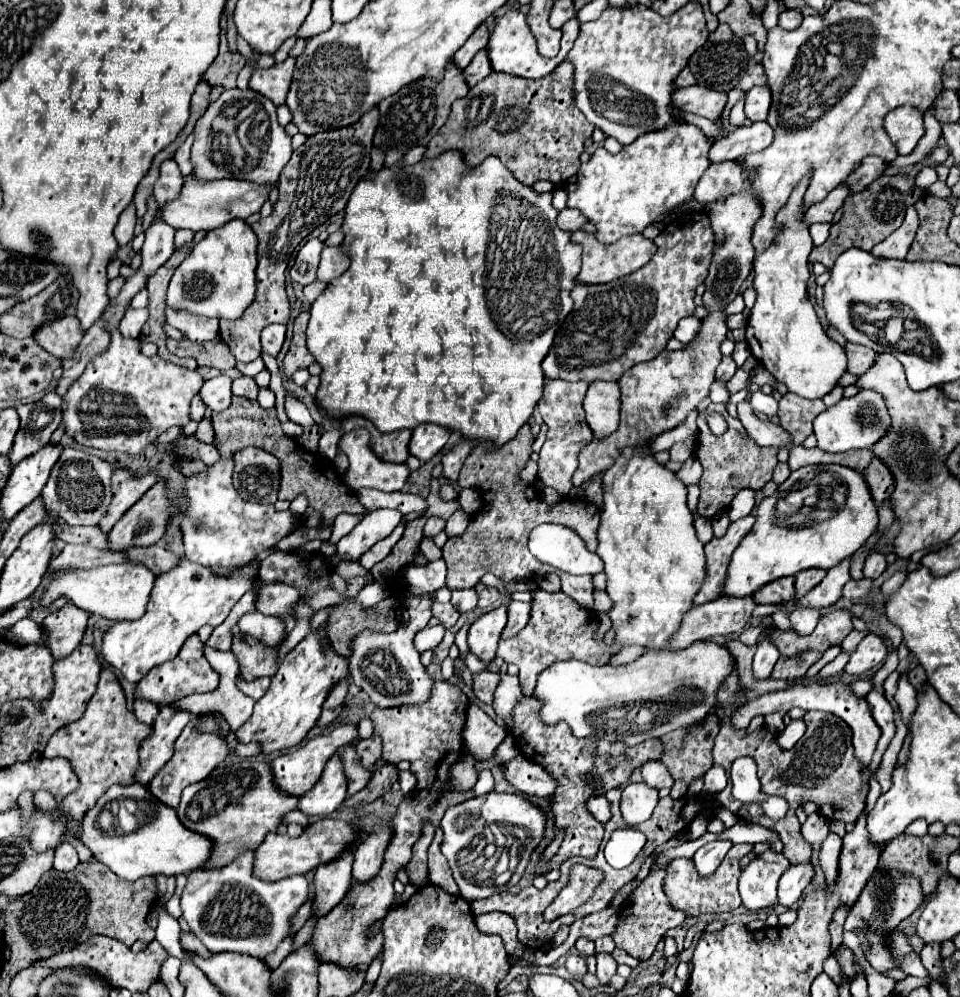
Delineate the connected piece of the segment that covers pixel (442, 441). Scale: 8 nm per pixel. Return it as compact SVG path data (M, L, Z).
M424 423L412 431L412 439L410 439L408 449L412 455L416 455L420 461L426 463L446 445L448 439L450 439L448 429L434 425L434 423Z

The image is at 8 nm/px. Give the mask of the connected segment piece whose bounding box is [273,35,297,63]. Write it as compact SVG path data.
M294 35L288 38L281 47L273 55L275 63L281 63L289 57L289 52L293 48L297 41L297 37Z

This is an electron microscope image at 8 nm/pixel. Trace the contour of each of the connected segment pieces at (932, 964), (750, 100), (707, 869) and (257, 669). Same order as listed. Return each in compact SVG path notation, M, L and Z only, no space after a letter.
M926 943L924 949L920 951L920 959L924 967L928 969L930 977L934 981L942 979L942 967L940 967L940 943Z
M752 87L746 93L746 117L750 121L766 121L768 117L768 107L772 103L772 95L768 91L768 87Z
M720 839L712 841L712 843L706 843L704 847L700 847L694 853L694 857L692 857L698 875L704 875L704 877L712 875L718 869L718 865L722 863L722 859L724 859L724 855L728 853L730 847L732 847L730 841L720 841Z
M246 635L246 643L240 643L236 657L240 661L240 673L244 679L254 677L272 677L278 669L276 665L278 647L266 647L260 641Z

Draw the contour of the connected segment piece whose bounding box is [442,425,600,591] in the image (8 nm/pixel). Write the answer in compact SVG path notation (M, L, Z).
M522 425L514 439L510 439L504 447L490 447L488 443L480 443L468 455L458 485L460 487L480 487L482 493L482 509L476 511L470 519L468 529L460 537L450 537L442 547L442 557L448 565L446 587L454 589L470 589L474 587L482 575L494 573L498 579L538 579L548 573L548 565L540 561L532 561L528 551L528 535L536 525L542 523L562 523L574 525L574 531L586 541L590 551L596 551L596 531L600 527L600 509L588 501L568 501L564 499L558 507L548 507L532 485L524 485L518 479L518 471L526 465L532 453L532 433L528 425Z

